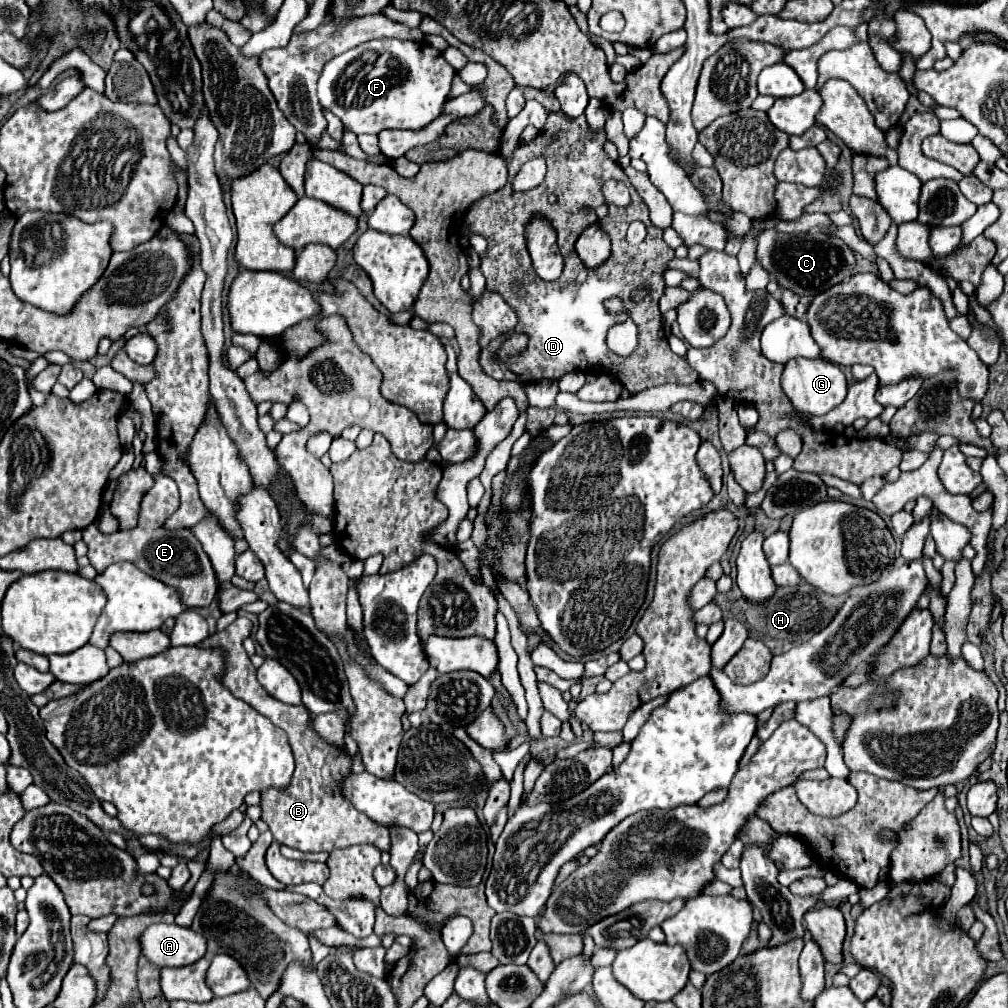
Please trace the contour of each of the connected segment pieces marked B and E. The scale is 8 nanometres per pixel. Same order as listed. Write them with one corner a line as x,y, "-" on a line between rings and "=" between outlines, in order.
238,617
230,627
226,627
220,633
210,635
202,643
198,643
198,649
224,649
226,653
226,667
222,675
222,685
238,699
252,705
258,713
268,717
274,725
286,731
288,741
292,745
294,757
298,761
290,789
286,793
276,793
276,789
268,789
262,793
262,819
268,823
274,839
286,847
298,849
302,853
318,853
318,851
334,851
334,849
346,849
352,845
368,843
382,851
390,849
390,835
384,825
378,825
370,821
364,813
358,813
352,805
346,805
342,801
338,789
338,781
350,773
350,755
346,753
334,753
330,745
322,745
314,733
310,733
310,713
306,707
292,707
282,705
280,701
274,701
266,691
262,691
262,685
256,681
256,667
250,663
246,651
244,651
244,639
250,637
252,621
246,617
=
156,453
144,455
144,461
146,461
146,469
156,477
156,483
140,501
138,527
130,531
116,531
106,535
106,533
100,533
96,525
88,525
82,531
82,535
84,535
84,543
88,545
90,565
98,573
102,573
112,563
130,561
150,577
162,581
168,587
178,589
180,601
188,609
208,607
218,593
218,583
216,583
210,559
206,557
200,541
190,533
190,529
178,529
178,531
162,529
162,521
172,513
172,507
178,507
178,501
180,501
178,487
170,477
164,477
160,473
160,459
156,457

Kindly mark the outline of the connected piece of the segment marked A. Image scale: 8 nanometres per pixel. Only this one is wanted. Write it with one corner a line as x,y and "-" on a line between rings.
176,923
150,925
140,937
142,955
158,967
182,967
198,961
206,953
206,939

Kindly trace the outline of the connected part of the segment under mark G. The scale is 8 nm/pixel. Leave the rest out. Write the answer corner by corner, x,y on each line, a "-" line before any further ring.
796,357
790,359
784,365
784,373
782,373
782,389
786,393
786,397
790,399
790,403
794,405
796,411
806,413
806,415
824,415
830,409
834,409
838,403
844,401
846,397
846,377
840,371
838,365
824,361
824,359
804,359
804,357

